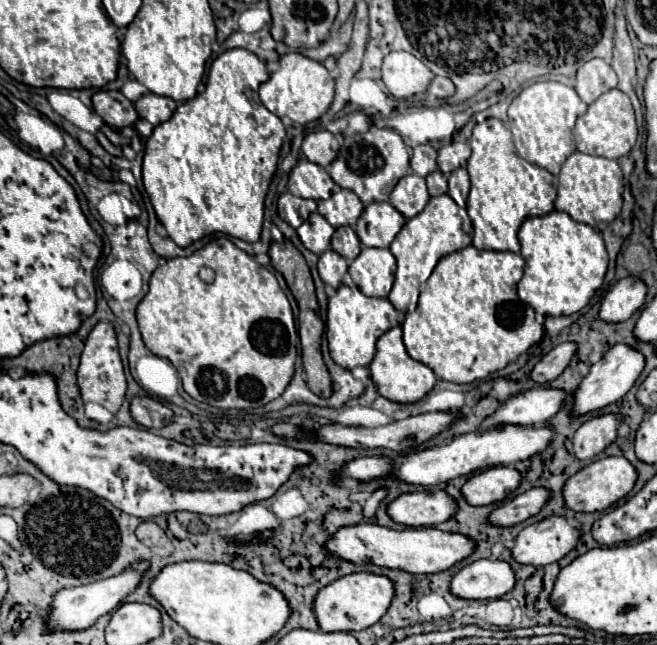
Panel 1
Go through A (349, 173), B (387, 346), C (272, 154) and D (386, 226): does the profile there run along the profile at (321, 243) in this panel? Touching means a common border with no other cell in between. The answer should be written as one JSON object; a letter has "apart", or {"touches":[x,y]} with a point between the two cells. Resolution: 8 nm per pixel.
{"A":"apart","B":"apart","C":"apart","D":"apart"}

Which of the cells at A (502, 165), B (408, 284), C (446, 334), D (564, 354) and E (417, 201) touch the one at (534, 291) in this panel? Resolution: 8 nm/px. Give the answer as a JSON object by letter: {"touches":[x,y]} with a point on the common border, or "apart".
{"A":{"touches":[523,222]},"B":"apart","C":{"touches":[517,286]},"D":"apart","E":"apart"}

